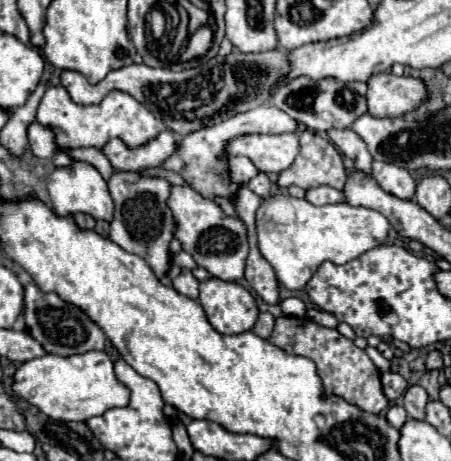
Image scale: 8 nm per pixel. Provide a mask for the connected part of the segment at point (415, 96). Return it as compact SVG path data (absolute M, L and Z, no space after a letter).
M382 72L368 78L368 114L398 118L418 108L426 98L428 90L422 80L410 76L394 76Z

